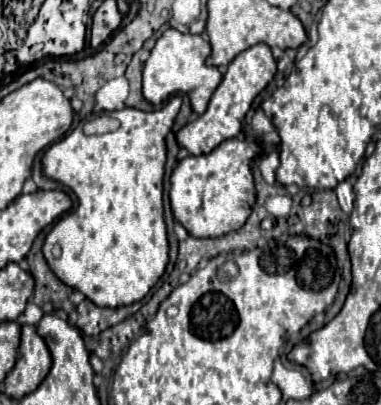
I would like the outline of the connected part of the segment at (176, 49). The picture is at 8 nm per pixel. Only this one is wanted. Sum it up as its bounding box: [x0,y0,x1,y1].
[142,29,222,115]

